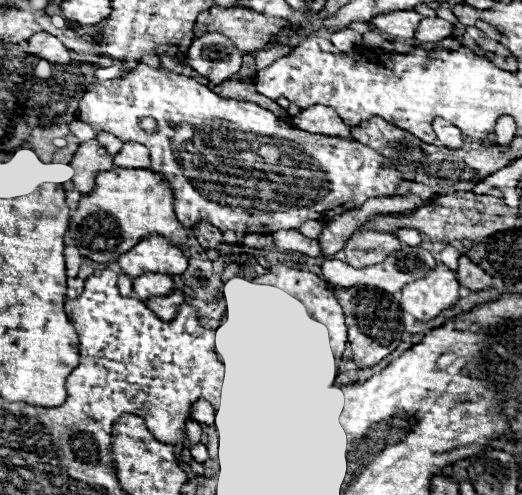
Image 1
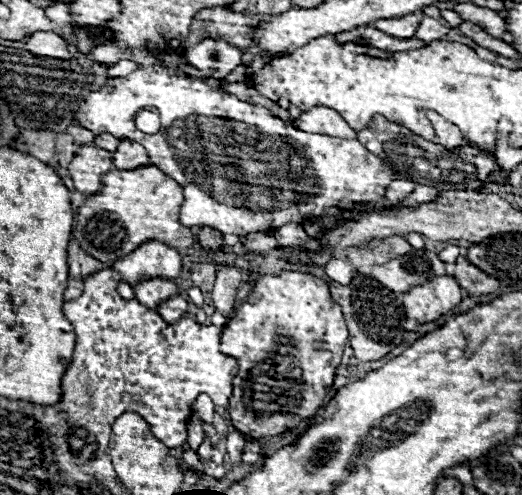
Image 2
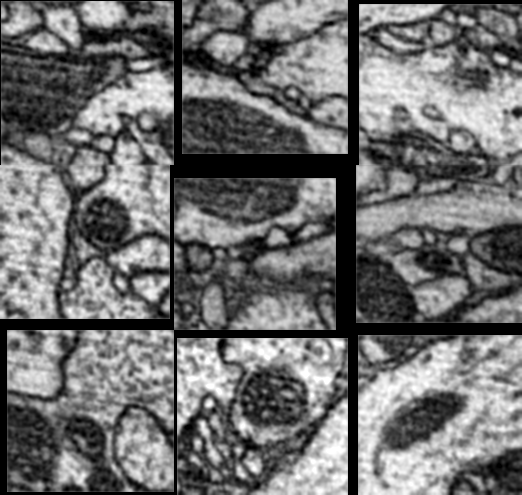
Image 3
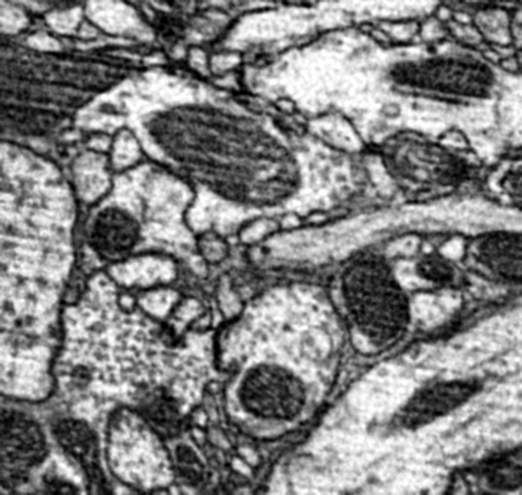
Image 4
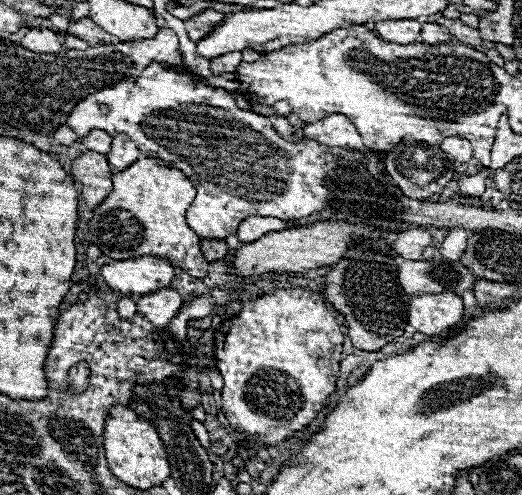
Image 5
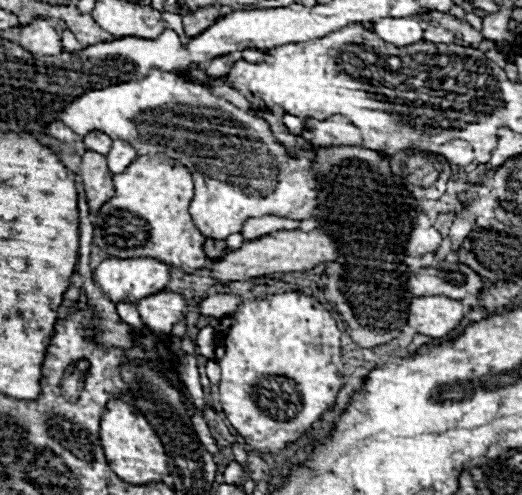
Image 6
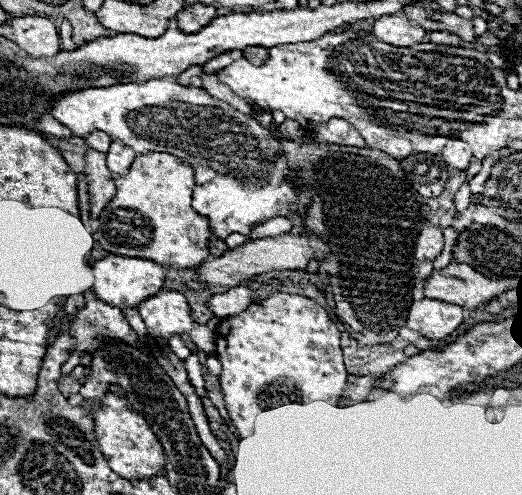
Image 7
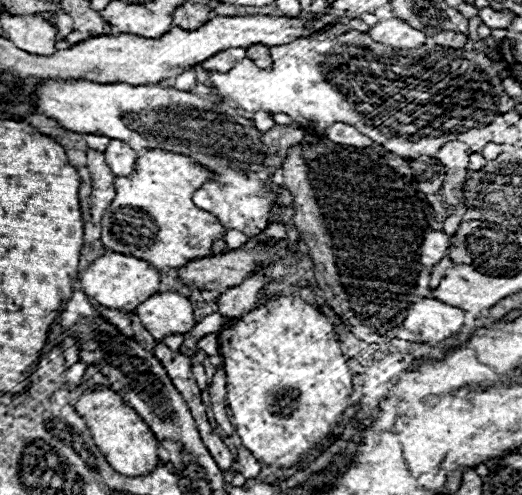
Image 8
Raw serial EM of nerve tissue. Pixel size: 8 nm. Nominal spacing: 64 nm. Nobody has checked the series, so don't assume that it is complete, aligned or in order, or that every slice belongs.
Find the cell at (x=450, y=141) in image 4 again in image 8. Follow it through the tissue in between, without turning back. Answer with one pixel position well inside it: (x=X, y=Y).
(x=456, y=155)

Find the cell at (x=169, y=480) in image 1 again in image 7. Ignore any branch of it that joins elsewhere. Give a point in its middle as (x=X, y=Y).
(x=133, y=451)

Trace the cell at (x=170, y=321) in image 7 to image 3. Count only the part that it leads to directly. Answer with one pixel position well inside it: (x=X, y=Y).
(x=153, y=287)

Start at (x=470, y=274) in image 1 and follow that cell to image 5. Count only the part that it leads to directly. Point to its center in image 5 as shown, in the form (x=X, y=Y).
(x=485, y=292)

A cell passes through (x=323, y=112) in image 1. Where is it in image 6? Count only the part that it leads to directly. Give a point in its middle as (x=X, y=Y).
(x=336, y=130)

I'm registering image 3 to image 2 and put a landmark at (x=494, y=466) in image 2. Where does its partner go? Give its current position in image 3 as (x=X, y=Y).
(x=504, y=471)

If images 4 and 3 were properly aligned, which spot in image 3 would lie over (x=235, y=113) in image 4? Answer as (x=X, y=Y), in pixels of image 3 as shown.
(x=242, y=102)

